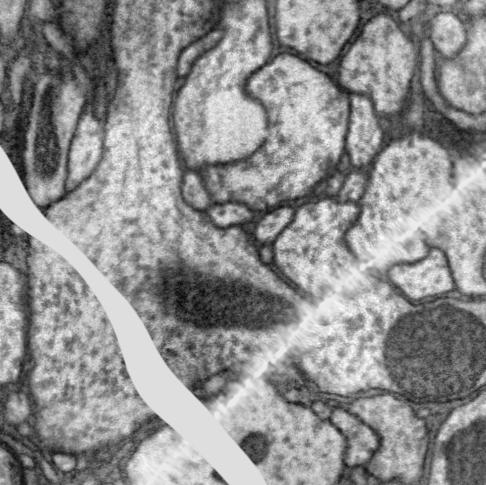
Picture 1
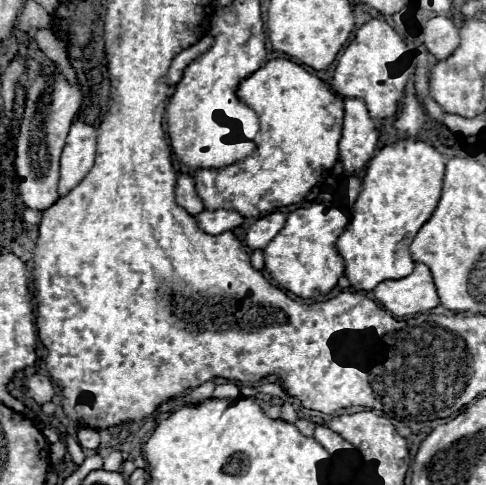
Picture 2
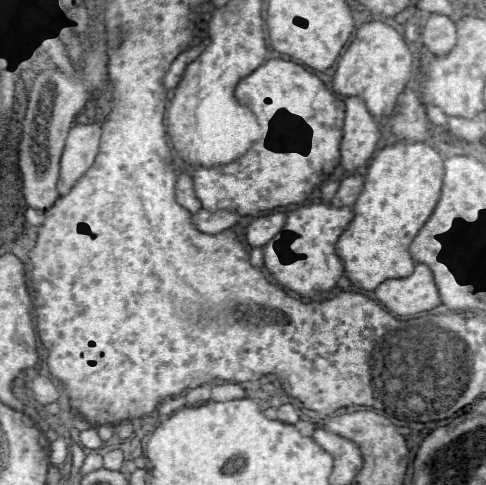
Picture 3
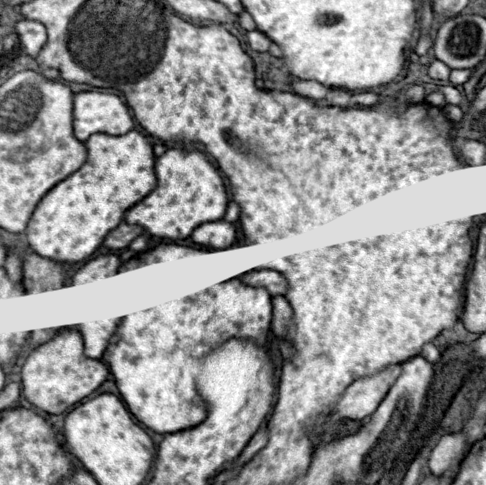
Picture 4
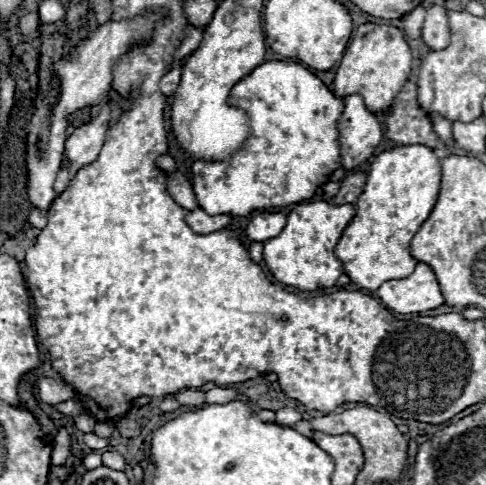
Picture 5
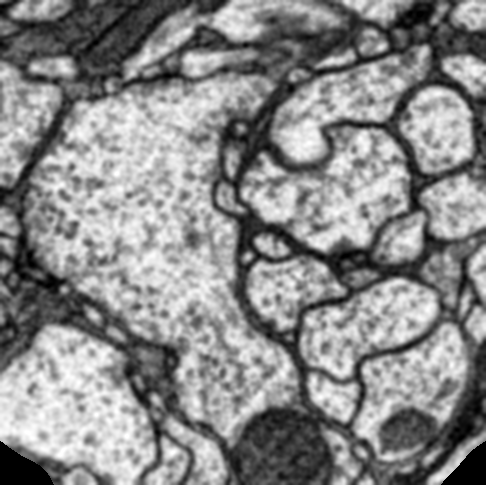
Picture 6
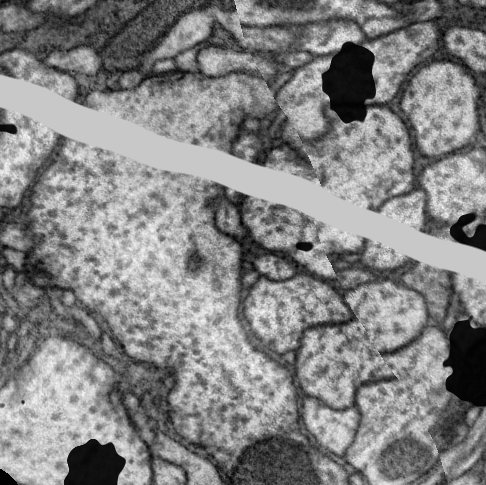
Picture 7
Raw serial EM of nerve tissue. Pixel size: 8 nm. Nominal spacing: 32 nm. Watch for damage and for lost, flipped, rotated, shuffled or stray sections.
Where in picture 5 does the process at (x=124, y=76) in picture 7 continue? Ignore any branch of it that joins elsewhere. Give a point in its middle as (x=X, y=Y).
(x=39, y=218)

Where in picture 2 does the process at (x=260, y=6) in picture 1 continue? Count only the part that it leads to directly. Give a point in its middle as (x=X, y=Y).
(x=209, y=128)

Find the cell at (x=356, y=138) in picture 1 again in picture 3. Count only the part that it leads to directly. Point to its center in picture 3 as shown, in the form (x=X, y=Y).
(x=361, y=137)

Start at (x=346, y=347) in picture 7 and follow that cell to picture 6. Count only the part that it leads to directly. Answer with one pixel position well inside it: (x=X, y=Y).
(x=389, y=315)

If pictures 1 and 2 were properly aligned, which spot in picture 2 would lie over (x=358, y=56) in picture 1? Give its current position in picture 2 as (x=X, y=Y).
(x=352, y=60)

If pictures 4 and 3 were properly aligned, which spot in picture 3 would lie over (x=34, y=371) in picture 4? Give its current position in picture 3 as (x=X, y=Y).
(x=399, y=58)

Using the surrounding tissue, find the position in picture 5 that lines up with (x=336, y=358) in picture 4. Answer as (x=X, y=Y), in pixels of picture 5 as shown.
(x=118, y=173)

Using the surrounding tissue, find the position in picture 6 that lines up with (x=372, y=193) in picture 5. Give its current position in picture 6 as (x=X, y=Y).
(x=371, y=296)

